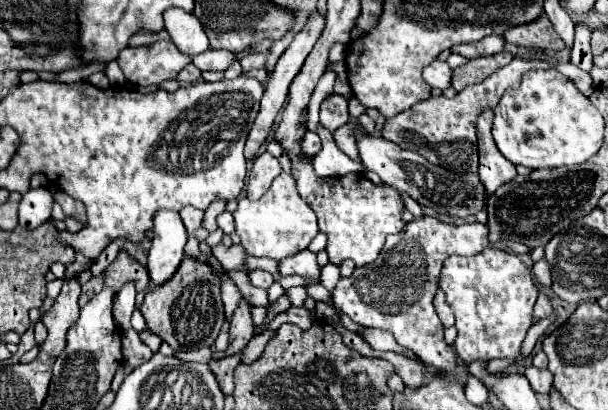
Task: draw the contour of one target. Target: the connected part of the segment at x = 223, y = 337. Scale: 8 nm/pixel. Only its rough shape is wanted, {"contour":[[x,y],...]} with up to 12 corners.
{"contour":[[226,319],[215,340],[217,351],[229,345],[229,320]]}

